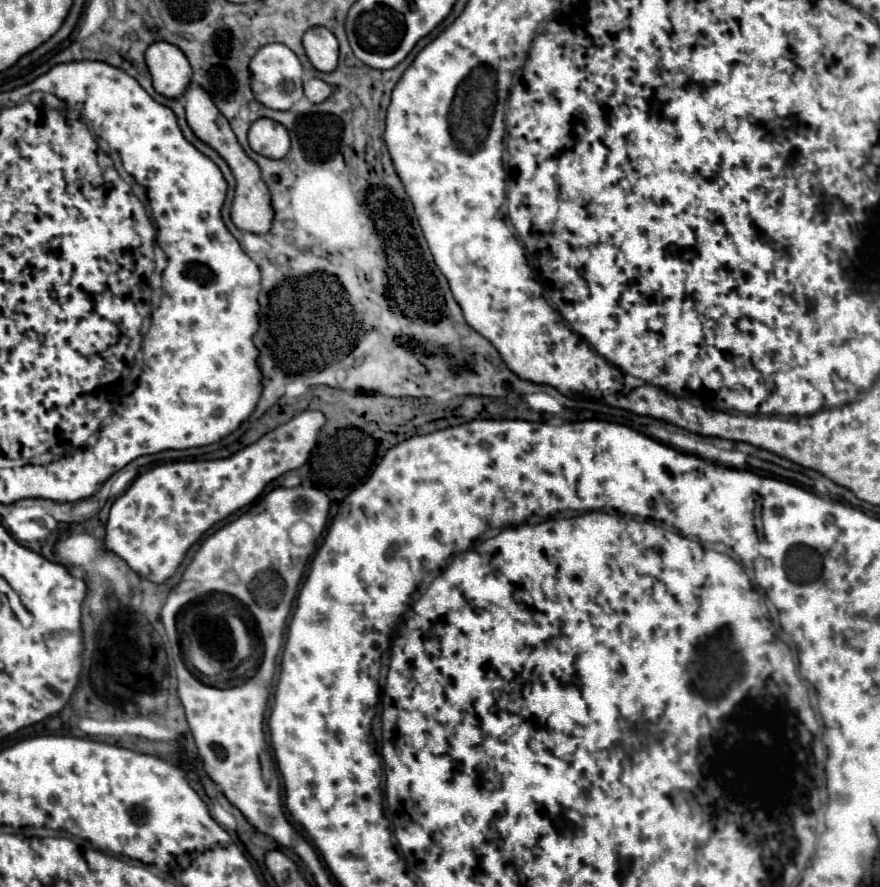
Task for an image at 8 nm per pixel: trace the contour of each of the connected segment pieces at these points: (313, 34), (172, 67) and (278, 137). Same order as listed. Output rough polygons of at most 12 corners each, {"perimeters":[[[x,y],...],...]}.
{"perimeters":[[[326,27],[304,33],[304,49],[318,71],[338,65],[338,41]],[[154,41],[146,65],[154,89],[178,99],[190,85],[186,55]],[[258,119],[248,131],[250,147],[270,159],[290,151],[284,125]]]}

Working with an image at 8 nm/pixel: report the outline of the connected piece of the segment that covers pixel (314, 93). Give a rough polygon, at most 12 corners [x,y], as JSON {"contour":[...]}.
{"contour":[[320,79],[304,83],[304,95],[312,103],[330,97],[332,87]]}

